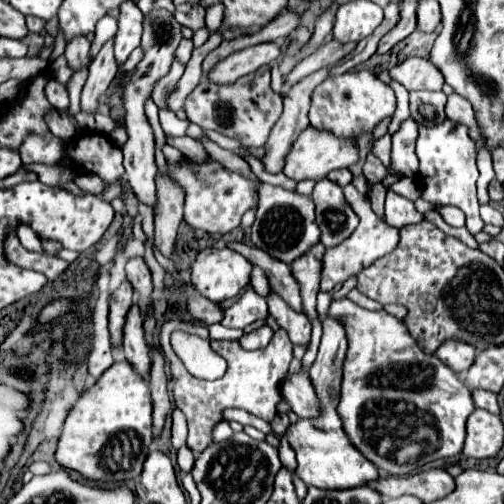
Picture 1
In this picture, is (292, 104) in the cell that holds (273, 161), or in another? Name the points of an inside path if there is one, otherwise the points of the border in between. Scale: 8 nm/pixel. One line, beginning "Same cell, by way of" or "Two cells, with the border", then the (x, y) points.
Same cell, by way of (285, 133)

